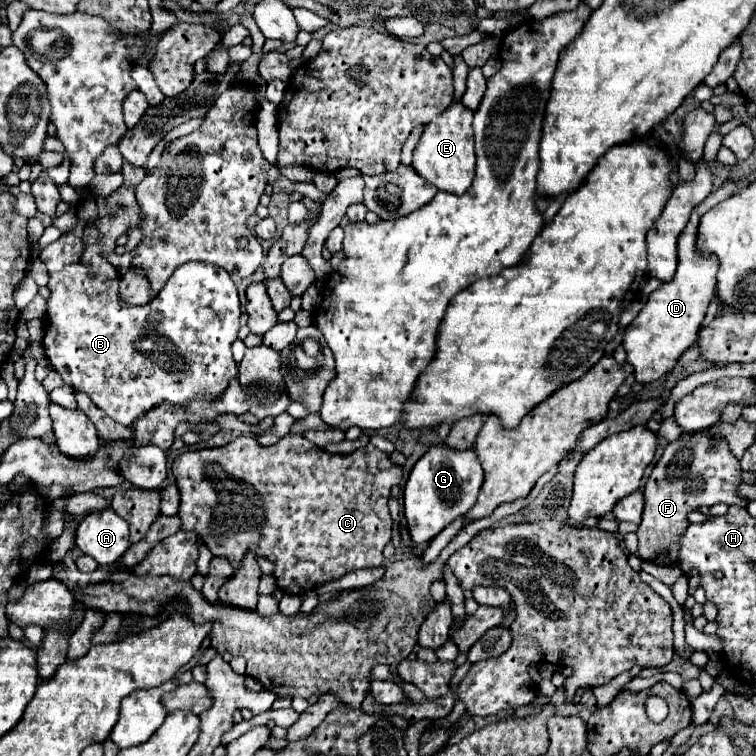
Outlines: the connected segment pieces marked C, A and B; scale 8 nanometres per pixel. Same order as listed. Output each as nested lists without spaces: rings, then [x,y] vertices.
[[[286,434],[274,446],[260,446],[256,442],[256,438],[238,436],[236,440],[232,440],[230,444],[220,446],[220,448],[204,448],[204,450],[182,452],[174,460],[172,472],[176,476],[176,484],[178,484],[178,490],[180,490],[180,496],[182,496],[180,512],[178,512],[178,516],[182,518],[182,528],[198,532],[202,542],[212,550],[212,554],[214,556],[226,556],[232,566],[240,564],[240,558],[246,550],[252,550],[256,556],[264,556],[264,558],[272,560],[276,564],[274,578],[278,582],[278,588],[284,590],[286,594],[302,594],[302,592],[314,590],[314,588],[318,588],[318,586],[322,586],[330,580],[338,580],[344,574],[354,572],[358,568],[376,568],[376,566],[382,566],[382,562],[384,562],[382,550],[390,542],[390,528],[392,528],[388,498],[390,498],[390,488],[394,484],[400,484],[400,480],[402,480],[402,466],[394,464],[386,452],[374,448],[372,444],[364,446],[364,448],[358,448],[352,454],[330,454],[330,452],[310,444],[302,434]]]
[[[112,508],[88,514],[76,528],[76,546],[100,566],[114,564],[130,546],[130,526]]]
[[[120,186],[108,196],[86,190],[76,214],[76,228],[64,232],[60,240],[46,246],[40,254],[40,260],[46,264],[50,274],[48,320],[44,324],[42,344],[52,368],[66,384],[76,392],[88,394],[104,414],[124,426],[130,426],[138,416],[162,402],[186,404],[200,394],[214,398],[224,390],[228,378],[236,378],[238,374],[230,346],[238,338],[240,300],[230,274],[214,264],[188,262],[174,270],[152,302],[142,306],[126,304],[118,294],[120,274],[106,260],[104,252],[114,252],[116,240],[128,230],[138,228],[142,222],[142,208],[136,200],[134,186]]]

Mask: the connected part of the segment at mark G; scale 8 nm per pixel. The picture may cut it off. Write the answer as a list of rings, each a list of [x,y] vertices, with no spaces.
[[[436,444],[432,446],[412,468],[406,488],[404,488],[404,516],[408,520],[408,530],[414,540],[414,544],[424,544],[430,542],[440,530],[444,530],[456,516],[466,514],[474,504],[480,494],[480,486],[484,484],[484,470],[480,466],[480,460],[476,458],[476,450],[456,450],[446,444]]]

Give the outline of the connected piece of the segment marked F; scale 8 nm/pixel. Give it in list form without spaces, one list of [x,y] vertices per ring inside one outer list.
[[[698,432],[694,436],[682,434],[678,440],[670,442],[656,462],[646,486],[644,486],[644,512],[642,522],[638,526],[638,558],[643,561],[654,562],[658,565],[674,565],[680,549],[680,538],[684,530],[688,530],[690,520],[688,514],[692,510],[698,510],[700,506],[714,506],[718,502],[724,504],[740,504],[748,502],[748,498],[738,494],[738,486],[742,484],[742,468],[738,458],[728,450],[728,444],[724,440],[710,440],[704,432]]]

